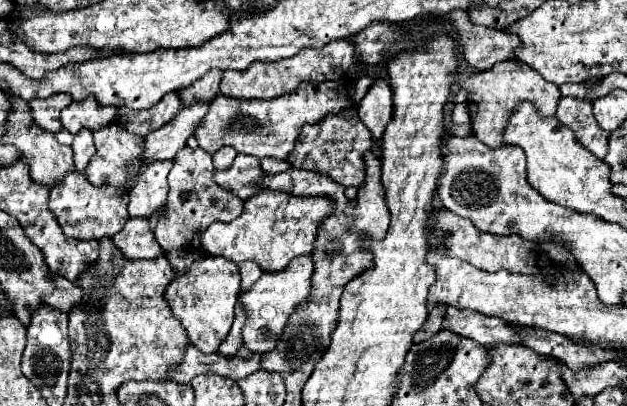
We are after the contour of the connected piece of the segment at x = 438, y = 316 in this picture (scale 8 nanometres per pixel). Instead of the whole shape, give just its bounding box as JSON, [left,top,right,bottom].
[414,302,448,342]

